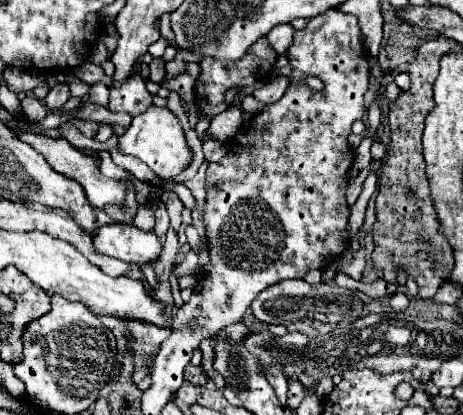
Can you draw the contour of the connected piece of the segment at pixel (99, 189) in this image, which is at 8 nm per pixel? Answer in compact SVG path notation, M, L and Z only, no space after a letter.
M17 132L17 136L23 138L23 142L31 144L39 154L43 154L43 156L47 158L47 162L49 162L57 172L67 174L69 178L75 178L75 180L83 186L83 190L85 190L85 194L87 194L91 206L95 206L95 208L105 208L107 204L119 204L119 202L123 202L123 194L125 194L123 184L117 184L115 180L103 176L103 174L99 172L99 160L97 160L95 156L87 156L87 154L79 152L79 150L73 148L65 138L49 138L49 136L45 136L45 134L35 134L35 132Z

